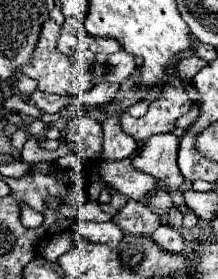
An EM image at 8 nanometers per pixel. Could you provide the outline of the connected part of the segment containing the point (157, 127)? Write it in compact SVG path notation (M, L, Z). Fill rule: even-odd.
M174 75L172 81L166 83L162 97L152 101L150 111L144 117L132 117L132 115L122 115L122 131L126 131L130 137L134 137L138 143L144 141L146 137L152 137L156 133L166 133L174 129L174 121L188 113L192 107L192 101L186 95L184 83Z

